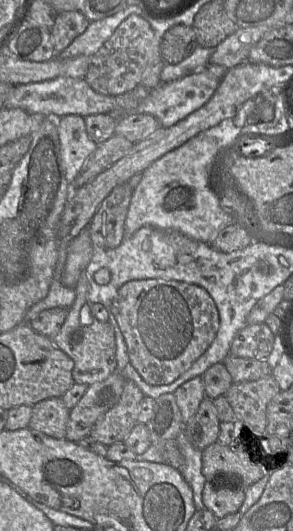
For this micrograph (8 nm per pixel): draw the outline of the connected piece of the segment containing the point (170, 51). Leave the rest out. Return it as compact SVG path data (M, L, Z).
M175 25L160 40L164 63L177 64L193 53L199 46L195 30L191 26Z

